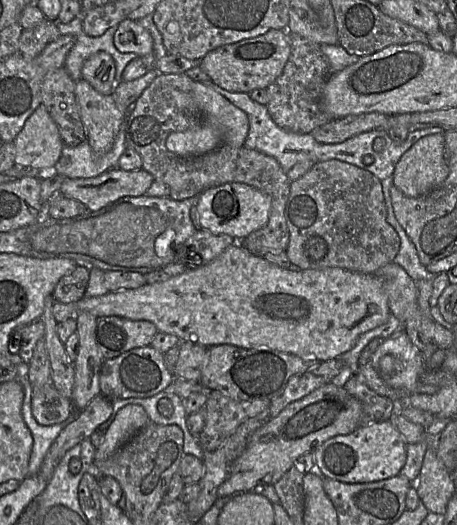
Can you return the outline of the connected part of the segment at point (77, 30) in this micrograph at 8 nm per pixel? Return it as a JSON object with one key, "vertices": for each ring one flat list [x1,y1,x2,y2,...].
{"vertices":[[82,16,76,17,68,24,57,22,56,26,61,35,72,35,75,38,74,46,68,53,64,65,68,74,75,82,82,79,82,66,84,62,99,52,106,52,113,58,116,67,116,84,123,82,122,75,125,68,138,57,135,53,121,53,116,49,114,36,117,26,109,28,100,37,91,37,85,34]]}

